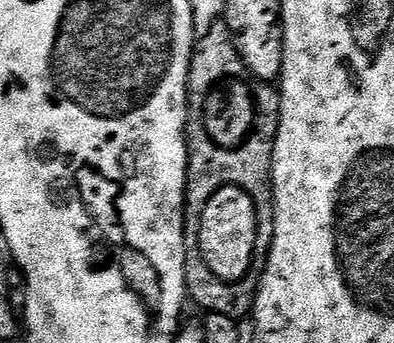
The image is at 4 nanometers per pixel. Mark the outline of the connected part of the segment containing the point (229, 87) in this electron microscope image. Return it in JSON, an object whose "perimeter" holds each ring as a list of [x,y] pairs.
{"perimeter":[[[222,21],[214,25],[206,35],[200,36],[199,42],[196,44],[193,52],[193,60],[189,66],[189,125],[187,128],[187,138],[189,141],[189,173],[188,185],[186,187],[186,209],[185,209],[185,285],[186,294],[190,300],[193,299],[202,307],[202,312],[214,315],[215,313],[223,313],[223,317],[231,317],[235,320],[244,320],[246,317],[252,316],[253,306],[257,300],[257,285],[258,280],[253,277],[246,277],[240,282],[228,283],[227,280],[221,280],[208,268],[207,261],[202,258],[202,254],[198,247],[200,245],[200,223],[202,221],[202,213],[204,207],[210,201],[211,197],[225,186],[235,186],[253,198],[255,206],[257,206],[258,215],[258,237],[256,254],[261,257],[268,256],[271,245],[273,244],[273,234],[275,233],[275,209],[273,208],[273,150],[275,149],[275,141],[277,140],[277,130],[279,129],[279,121],[281,120],[281,92],[276,86],[261,82],[260,79],[255,79],[247,70],[245,63],[241,60],[241,54],[237,52],[237,44],[235,36],[229,31],[229,24]]]}

